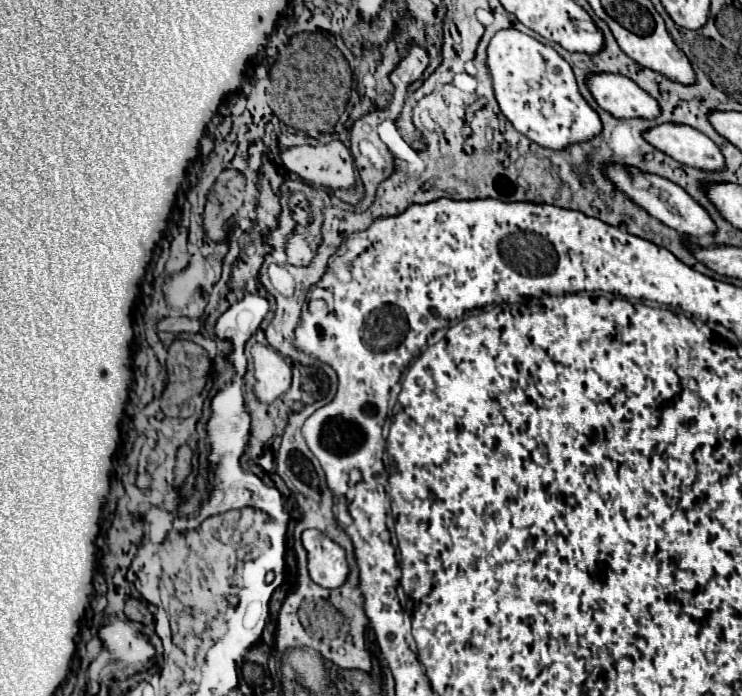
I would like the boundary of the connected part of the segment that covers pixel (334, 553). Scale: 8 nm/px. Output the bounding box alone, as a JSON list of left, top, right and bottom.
[302,530,350,588]

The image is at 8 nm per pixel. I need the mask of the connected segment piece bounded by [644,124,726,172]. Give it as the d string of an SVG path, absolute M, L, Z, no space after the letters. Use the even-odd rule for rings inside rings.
M660 124L644 134L652 146L672 156L676 162L704 170L704 172L722 172L726 170L726 160L720 148L698 130L690 126L668 126Z

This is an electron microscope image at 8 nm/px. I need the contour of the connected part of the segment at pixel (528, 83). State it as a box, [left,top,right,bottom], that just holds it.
[488,28,602,150]

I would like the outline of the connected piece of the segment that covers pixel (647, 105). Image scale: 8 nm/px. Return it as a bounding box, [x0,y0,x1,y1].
[588,74,660,120]

